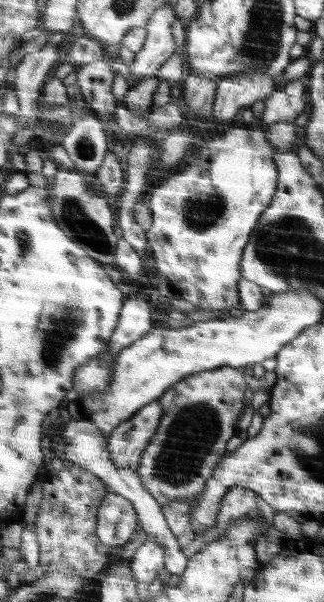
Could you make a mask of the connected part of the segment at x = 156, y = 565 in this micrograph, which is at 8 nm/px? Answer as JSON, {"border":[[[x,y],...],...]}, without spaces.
{"border":[[[148,538],[137,548],[131,559],[131,572],[137,583],[149,585],[157,578],[163,569],[163,557],[166,557],[165,550],[155,538]]]}

